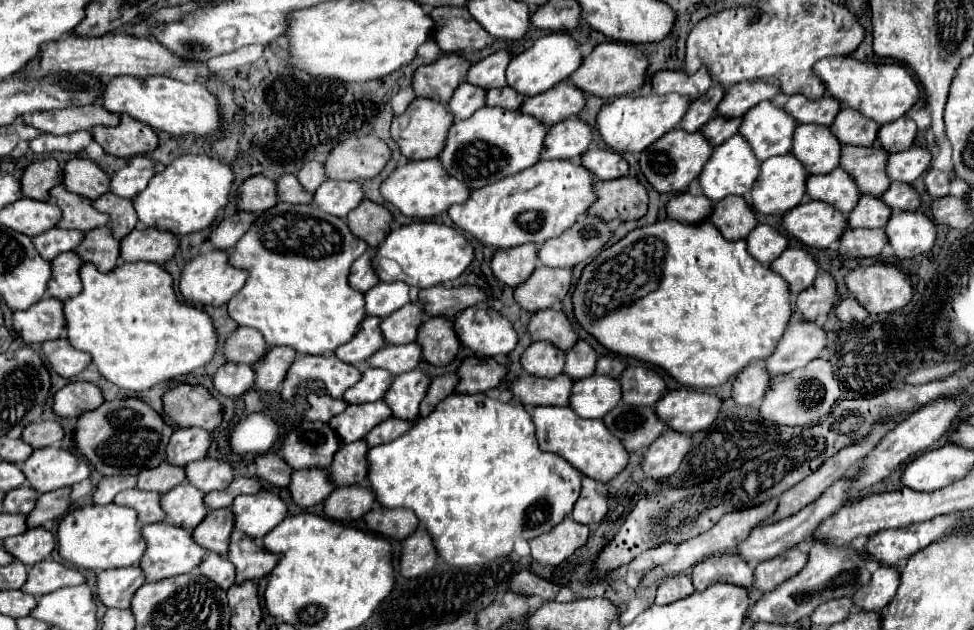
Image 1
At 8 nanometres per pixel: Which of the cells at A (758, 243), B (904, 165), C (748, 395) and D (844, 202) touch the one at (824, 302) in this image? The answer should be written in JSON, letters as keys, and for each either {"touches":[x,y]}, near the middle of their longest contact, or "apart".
{"A":"apart","B":"apart","C":"apart","D":"apart"}

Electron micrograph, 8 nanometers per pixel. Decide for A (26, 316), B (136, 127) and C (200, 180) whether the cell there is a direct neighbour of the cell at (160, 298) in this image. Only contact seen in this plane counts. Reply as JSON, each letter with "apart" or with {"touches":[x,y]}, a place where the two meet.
{"A":{"touches":[63,319]},"B":"apart","C":"apart"}

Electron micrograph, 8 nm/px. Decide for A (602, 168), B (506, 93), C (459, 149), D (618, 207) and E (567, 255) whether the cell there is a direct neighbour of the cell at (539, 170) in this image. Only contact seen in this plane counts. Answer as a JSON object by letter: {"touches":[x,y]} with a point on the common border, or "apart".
{"A":{"touches":[586,169]},"B":"apart","C":{"touches":[504,178]},"D":{"touches":[595,196]},"E":{"touches":[563,231]}}

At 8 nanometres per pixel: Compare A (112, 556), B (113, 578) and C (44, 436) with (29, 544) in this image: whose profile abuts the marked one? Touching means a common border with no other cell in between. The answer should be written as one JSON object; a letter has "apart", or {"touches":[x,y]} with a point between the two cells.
{"A":{"touches":[55,539]},"B":"apart","C":"apart"}

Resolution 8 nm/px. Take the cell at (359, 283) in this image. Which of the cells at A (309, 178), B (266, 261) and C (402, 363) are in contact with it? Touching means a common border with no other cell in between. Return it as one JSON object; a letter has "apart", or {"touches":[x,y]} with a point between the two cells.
{"A":"apart","B":{"touches":[348,274]},"C":"apart"}

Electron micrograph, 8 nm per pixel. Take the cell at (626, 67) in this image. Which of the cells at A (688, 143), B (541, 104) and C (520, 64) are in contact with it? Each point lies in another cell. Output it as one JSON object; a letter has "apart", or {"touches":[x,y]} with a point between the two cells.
{"A":"apart","B":{"touches":[577,87]},"C":{"touches":[577,67]}}

